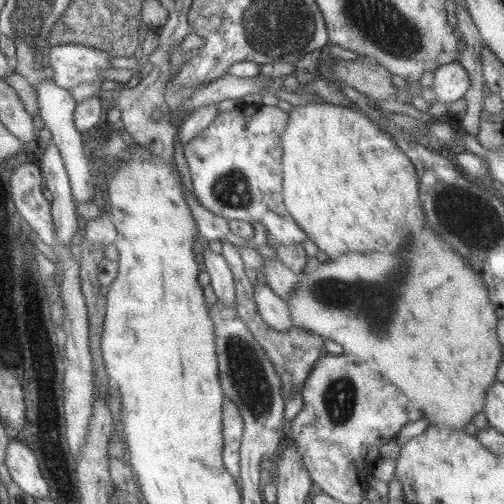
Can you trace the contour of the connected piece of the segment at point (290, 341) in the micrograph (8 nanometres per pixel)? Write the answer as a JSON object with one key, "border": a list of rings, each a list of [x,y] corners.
{"border":[[[221,241],[221,256],[229,265],[230,272],[233,275],[235,284],[235,301],[236,316],[243,322],[243,325],[249,329],[252,338],[259,344],[263,353],[267,356],[281,380],[281,396],[287,400],[295,390],[301,390],[303,382],[315,361],[321,356],[321,348],[323,348],[324,340],[312,333],[307,333],[303,328],[291,327],[288,332],[278,332],[277,330],[267,326],[256,312],[256,305],[252,298],[252,285],[244,274],[244,264],[239,256],[238,247],[227,241]]]}

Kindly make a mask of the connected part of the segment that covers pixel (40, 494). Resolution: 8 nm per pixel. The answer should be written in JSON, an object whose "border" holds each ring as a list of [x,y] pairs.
{"border":[[[12,439],[7,447],[7,466],[12,480],[25,492],[36,499],[47,499],[51,494],[51,486],[43,476],[39,460],[35,452],[23,444],[23,441]]]}

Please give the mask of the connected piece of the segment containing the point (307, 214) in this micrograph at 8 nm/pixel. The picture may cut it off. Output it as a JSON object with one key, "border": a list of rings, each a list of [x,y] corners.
{"border":[[[308,103],[305,105],[293,105],[288,111],[285,129],[281,132],[282,150],[282,200],[287,212],[293,217],[297,226],[306,234],[321,252],[329,258],[337,258],[347,252],[389,252],[397,248],[411,230],[415,230],[423,218],[421,212],[421,200],[419,200],[418,178],[415,169],[407,155],[393,142],[392,136],[382,131],[373,121],[370,115],[362,114],[358,109],[335,106],[323,103]]]}

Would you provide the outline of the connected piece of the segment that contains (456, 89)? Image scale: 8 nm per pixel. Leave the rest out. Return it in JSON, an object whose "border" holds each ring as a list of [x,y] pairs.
{"border":[[[454,60],[437,66],[433,75],[432,89],[436,101],[443,102],[446,106],[463,98],[470,85],[467,72]]]}

